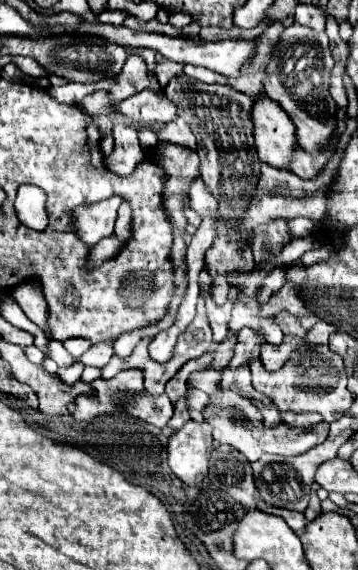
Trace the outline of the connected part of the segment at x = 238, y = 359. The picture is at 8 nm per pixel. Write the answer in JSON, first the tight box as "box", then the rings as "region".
{"box":[227,327,263,369],"region":[[[243,327],[237,335],[235,355],[233,355],[233,359],[231,359],[231,363],[227,367],[235,369],[235,367],[241,367],[241,365],[249,365],[253,359],[259,357],[259,345],[261,343],[263,343],[263,339],[255,331]]]}

